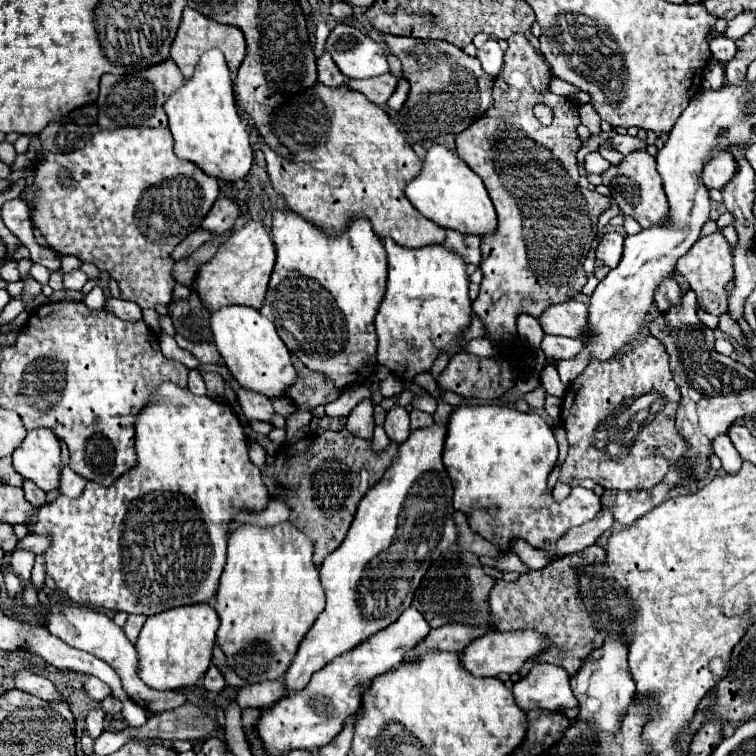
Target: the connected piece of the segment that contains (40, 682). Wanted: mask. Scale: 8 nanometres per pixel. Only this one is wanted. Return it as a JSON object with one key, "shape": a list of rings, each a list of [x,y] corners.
{"shape":[[[29,669],[15,671],[13,683],[15,683],[17,689],[27,691],[27,693],[33,693],[33,695],[43,697],[43,699],[57,699],[57,695],[59,695],[59,691],[55,689],[55,685],[47,677],[35,675]]]}

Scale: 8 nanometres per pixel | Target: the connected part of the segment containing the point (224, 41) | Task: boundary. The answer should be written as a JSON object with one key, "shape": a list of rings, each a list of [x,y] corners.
{"shape":[[[185,7],[183,9],[183,17],[181,17],[181,25],[177,29],[177,35],[171,43],[171,59],[179,65],[181,73],[185,79],[189,79],[193,75],[193,69],[195,69],[195,63],[199,61],[199,55],[211,47],[219,47],[227,59],[227,65],[231,71],[237,71],[243,57],[245,57],[245,37],[243,37],[243,31],[235,25],[223,25],[223,23],[217,23],[205,15],[201,15],[199,11],[193,11],[191,7]]]}

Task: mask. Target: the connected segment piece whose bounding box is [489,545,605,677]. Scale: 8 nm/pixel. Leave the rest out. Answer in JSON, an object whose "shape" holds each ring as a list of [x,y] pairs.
{"shape":[[[599,545],[587,547],[583,553],[565,555],[559,559],[553,559],[547,567],[541,571],[527,571],[521,573],[523,577],[515,589],[515,581],[497,581],[491,589],[489,603],[491,613],[495,619],[497,631],[513,631],[513,629],[537,629],[545,635],[549,635],[555,643],[553,651],[547,651],[535,659],[529,659],[521,668],[520,676],[525,677],[533,665],[538,661],[547,661],[553,665],[563,667],[569,675],[575,675],[575,671],[581,667],[583,659],[595,649],[599,649],[605,643],[605,635],[601,631],[595,631],[591,627],[591,617],[587,615],[587,609],[583,607],[579,587],[575,587],[575,571],[581,565],[597,563],[605,559],[605,551]]]}

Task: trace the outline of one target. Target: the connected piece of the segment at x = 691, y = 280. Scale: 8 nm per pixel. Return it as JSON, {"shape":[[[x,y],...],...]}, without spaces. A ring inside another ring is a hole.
{"shape":[[[715,231],[713,235],[701,237],[683,257],[679,257],[677,271],[685,277],[685,281],[695,291],[699,307],[703,311],[713,313],[713,315],[721,315],[721,313],[727,311],[725,285],[727,285],[729,279],[733,279],[733,249],[729,247],[723,233]]]}

